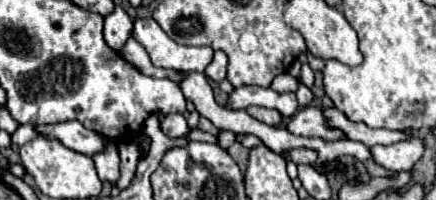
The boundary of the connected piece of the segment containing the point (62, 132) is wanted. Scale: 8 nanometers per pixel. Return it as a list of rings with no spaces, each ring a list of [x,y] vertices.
[[[78,120],[70,122],[58,122],[58,124],[40,124],[36,126],[36,132],[44,138],[54,138],[62,142],[66,148],[92,156],[94,152],[100,152],[108,140],[92,130],[86,130]]]

